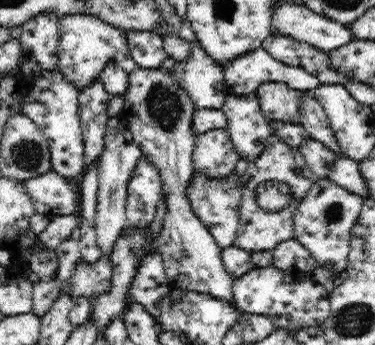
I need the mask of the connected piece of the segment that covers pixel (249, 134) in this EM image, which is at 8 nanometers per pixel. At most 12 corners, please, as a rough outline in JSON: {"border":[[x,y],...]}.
{"border":[[256,94],[221,108],[236,152],[249,163],[272,133]]}

